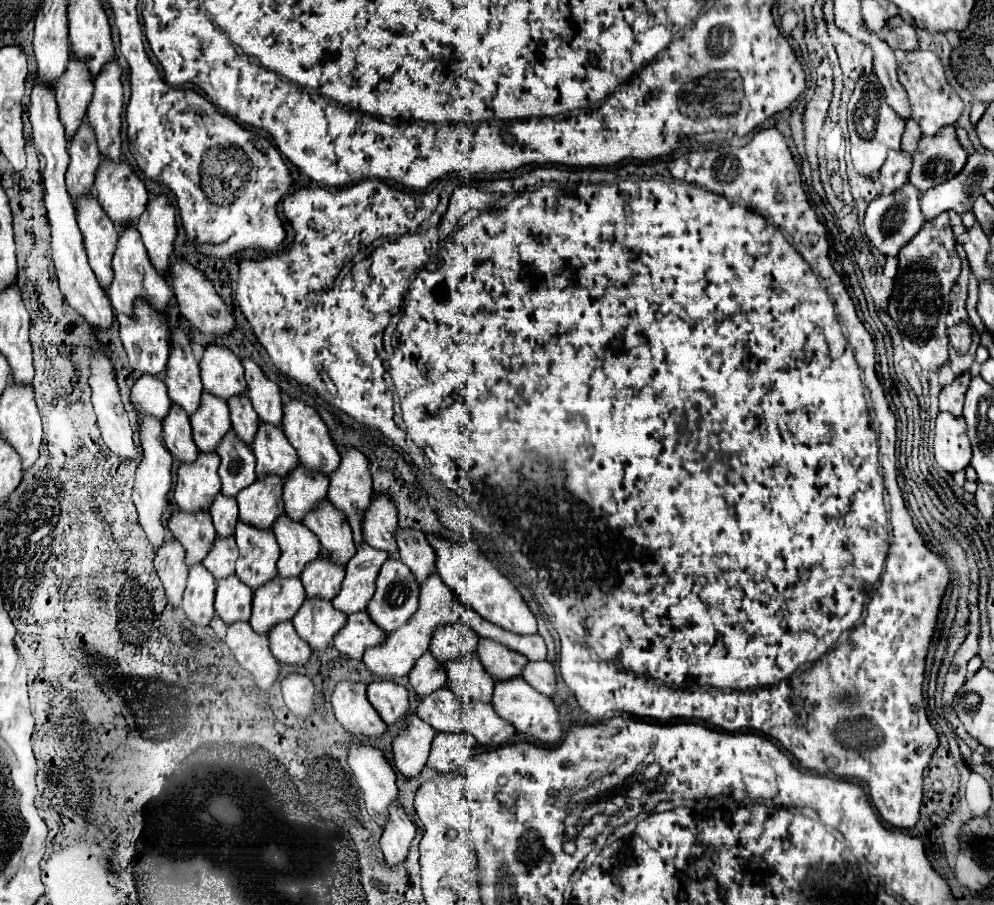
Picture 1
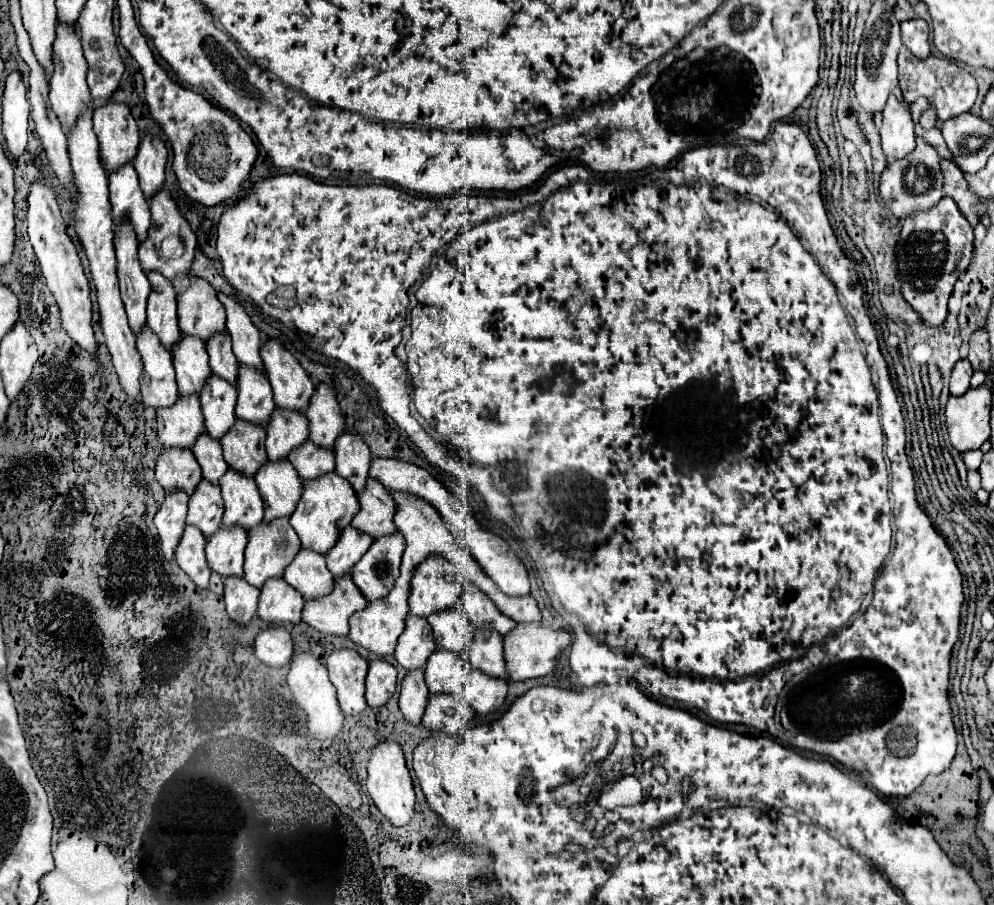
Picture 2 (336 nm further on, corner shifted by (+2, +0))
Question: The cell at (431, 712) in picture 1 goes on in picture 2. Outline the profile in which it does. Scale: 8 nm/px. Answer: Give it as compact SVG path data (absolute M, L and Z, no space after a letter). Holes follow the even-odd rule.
M436 650L426 664L424 680L430 694L462 694L464 676L468 674L470 664L464 656L452 656L448 652Z

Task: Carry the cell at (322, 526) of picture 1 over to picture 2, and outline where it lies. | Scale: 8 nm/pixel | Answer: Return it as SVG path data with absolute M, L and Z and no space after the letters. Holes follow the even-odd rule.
M310 440L308 444L304 444L304 448L300 448L300 452L292 452L288 460L302 480L314 480L336 470L334 452L324 452L322 448L316 448Z

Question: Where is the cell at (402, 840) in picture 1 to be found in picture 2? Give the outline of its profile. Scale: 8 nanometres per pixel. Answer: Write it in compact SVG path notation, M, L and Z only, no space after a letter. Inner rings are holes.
M380 742L374 750L372 750L372 758L368 764L368 780L366 780L366 788L368 788L368 796L372 800L372 804L382 812L384 818L388 818L388 822L392 826L406 826L412 816L414 816L414 786L412 786L412 778L410 772L404 764L404 754L402 748L396 742Z

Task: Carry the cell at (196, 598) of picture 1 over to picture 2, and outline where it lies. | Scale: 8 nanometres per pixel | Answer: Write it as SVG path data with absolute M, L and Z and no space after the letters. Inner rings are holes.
M186 526L186 532L176 548L176 564L186 572L186 576L200 588L208 588L208 578L210 578L210 568L206 564L204 556L206 540L202 532L196 532L196 528Z

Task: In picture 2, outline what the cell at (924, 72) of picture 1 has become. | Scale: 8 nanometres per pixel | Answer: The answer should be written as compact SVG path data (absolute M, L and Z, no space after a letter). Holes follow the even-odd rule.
M908 48L900 50L898 56L898 68L900 68L900 88L902 88L902 96L904 100L908 100L908 104L916 102L916 98L924 96L928 98L938 114L938 120L950 120L956 118L964 112L970 112L970 108L976 102L976 80L974 76L960 68L956 62L942 58L942 56L928 56L924 60L918 60L916 56L912 56L908 52Z

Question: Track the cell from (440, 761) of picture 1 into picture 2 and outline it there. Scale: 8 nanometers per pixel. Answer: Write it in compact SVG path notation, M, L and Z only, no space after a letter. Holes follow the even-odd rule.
M430 696L422 726L446 736L458 736L474 718L472 708L456 696Z

